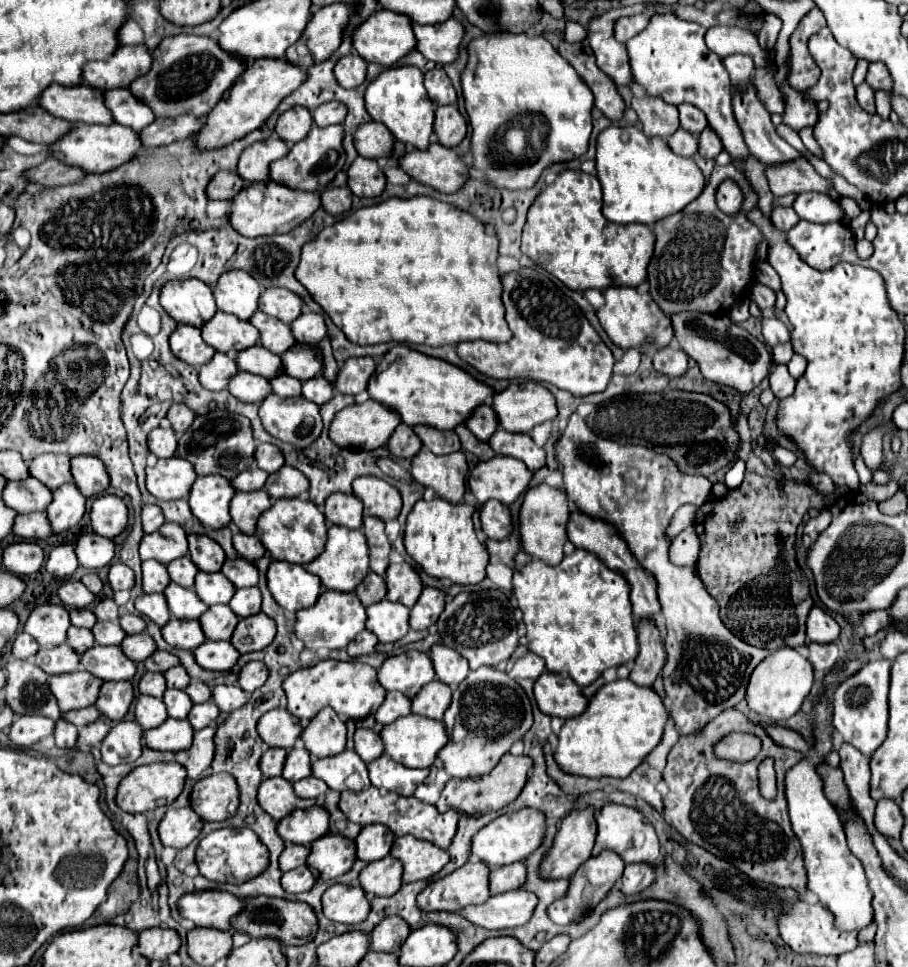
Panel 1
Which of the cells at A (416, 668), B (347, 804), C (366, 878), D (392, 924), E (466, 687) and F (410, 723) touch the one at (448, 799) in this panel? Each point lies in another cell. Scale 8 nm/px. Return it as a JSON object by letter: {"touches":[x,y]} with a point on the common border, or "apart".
{"A":"apart","B":{"touches":[445,810]},"C":"apart","D":"apart","E":{"touches":[483,774]},"F":"apart"}

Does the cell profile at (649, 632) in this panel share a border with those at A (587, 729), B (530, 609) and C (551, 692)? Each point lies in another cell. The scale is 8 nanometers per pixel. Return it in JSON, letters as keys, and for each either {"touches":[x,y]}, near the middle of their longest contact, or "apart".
{"A":{"touches":[639,685]},"B":{"touches":[638,646]},"C":"apart"}

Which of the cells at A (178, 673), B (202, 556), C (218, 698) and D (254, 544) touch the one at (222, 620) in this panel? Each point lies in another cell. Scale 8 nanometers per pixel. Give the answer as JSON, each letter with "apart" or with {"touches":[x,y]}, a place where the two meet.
{"A":"apart","B":"apart","C":"apart","D":"apart"}

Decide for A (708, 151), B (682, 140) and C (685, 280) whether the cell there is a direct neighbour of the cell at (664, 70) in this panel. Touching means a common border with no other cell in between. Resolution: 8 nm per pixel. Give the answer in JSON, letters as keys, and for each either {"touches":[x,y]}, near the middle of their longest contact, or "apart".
{"A":{"touches":[717,135]},"B":"apart","C":{"touches":[736,168]}}

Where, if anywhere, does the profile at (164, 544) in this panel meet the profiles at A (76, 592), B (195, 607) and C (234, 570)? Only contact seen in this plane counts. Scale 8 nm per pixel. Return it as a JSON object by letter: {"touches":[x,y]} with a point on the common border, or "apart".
{"A":"apart","B":"apart","C":"apart"}

